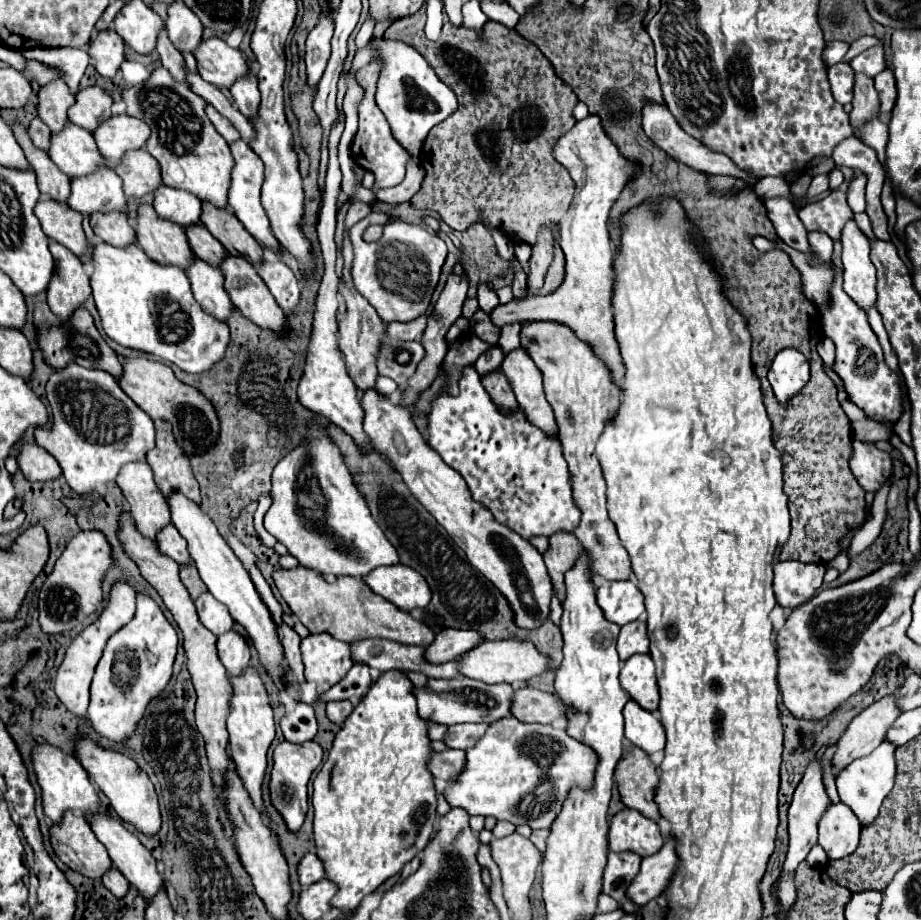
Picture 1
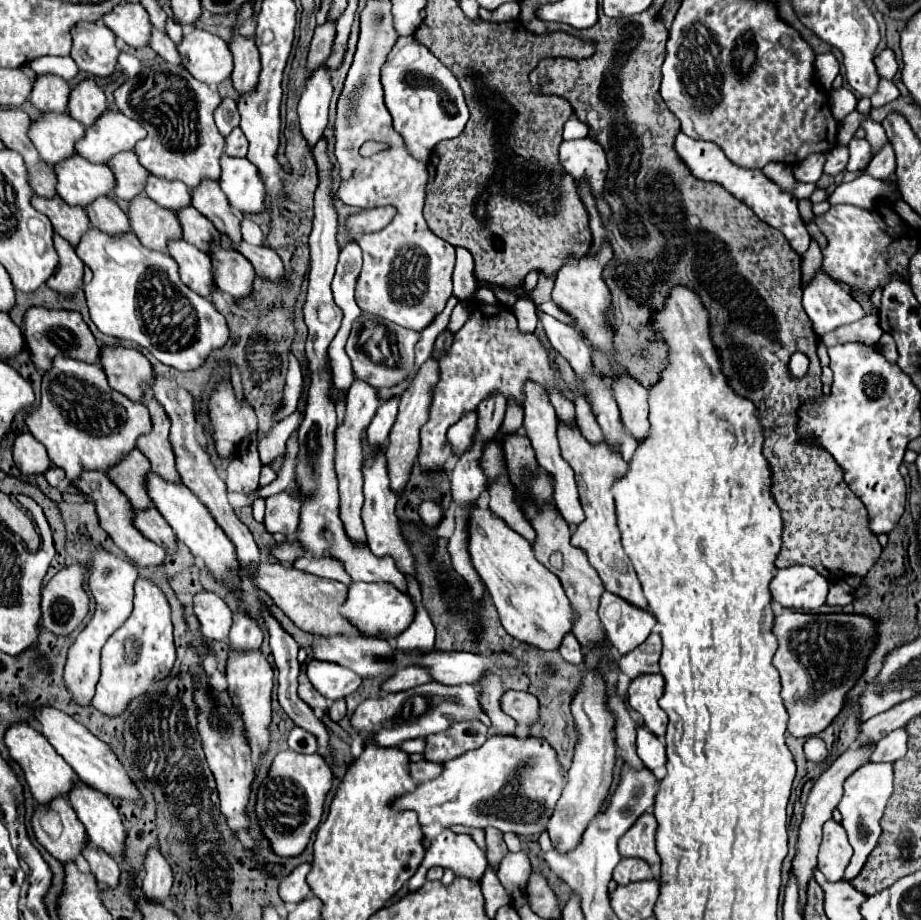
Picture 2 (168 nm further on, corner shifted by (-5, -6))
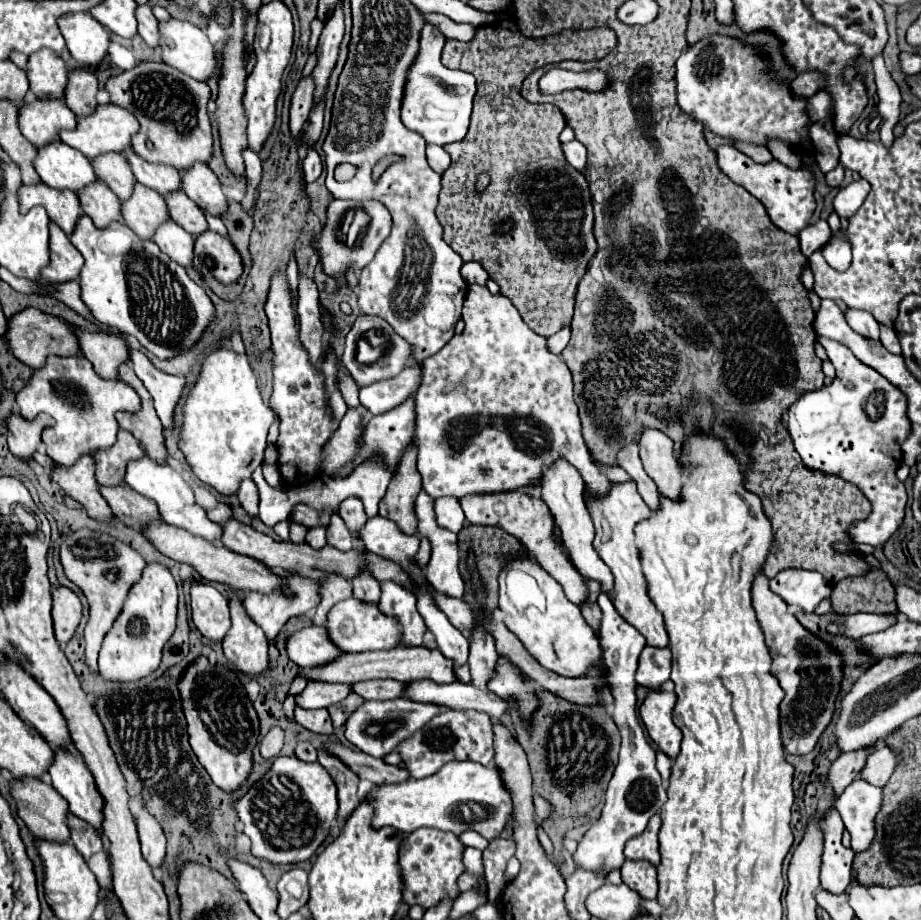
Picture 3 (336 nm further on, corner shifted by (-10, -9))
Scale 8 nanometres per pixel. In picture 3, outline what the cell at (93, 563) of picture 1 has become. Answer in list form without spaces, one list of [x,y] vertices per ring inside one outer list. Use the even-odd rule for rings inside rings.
[[[58,586],[52,592],[52,620],[56,640],[64,646],[76,632],[76,626],[82,618],[82,604],[70,588]]]

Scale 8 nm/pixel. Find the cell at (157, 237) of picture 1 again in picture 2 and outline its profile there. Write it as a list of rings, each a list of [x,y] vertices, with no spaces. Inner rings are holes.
[[[137,197],[129,203],[129,219],[131,231],[147,249],[165,253],[169,241],[183,237],[177,215],[161,209],[159,205],[149,201],[149,197]]]

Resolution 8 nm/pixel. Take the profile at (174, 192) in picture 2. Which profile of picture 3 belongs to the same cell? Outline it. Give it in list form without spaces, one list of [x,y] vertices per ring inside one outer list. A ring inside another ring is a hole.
[[[126,150],[126,160],[134,178],[144,186],[154,188],[158,194],[166,196],[180,188],[180,172],[176,168],[170,168],[168,164],[152,164],[132,150]]]

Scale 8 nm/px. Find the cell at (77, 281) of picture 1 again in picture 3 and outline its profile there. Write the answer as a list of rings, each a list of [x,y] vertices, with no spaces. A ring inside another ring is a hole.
[[[50,222],[50,262],[42,268],[42,278],[48,282],[78,280],[80,270],[82,254],[72,246],[62,228]]]

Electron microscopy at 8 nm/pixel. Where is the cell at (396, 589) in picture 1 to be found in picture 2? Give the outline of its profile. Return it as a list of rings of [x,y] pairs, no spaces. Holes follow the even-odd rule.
[[[377,581],[377,583],[351,583],[347,601],[341,607],[341,615],[349,619],[359,631],[363,631],[367,637],[381,637],[391,639],[397,637],[401,631],[409,627],[409,623],[415,619],[415,603],[409,593],[399,591],[391,583]]]

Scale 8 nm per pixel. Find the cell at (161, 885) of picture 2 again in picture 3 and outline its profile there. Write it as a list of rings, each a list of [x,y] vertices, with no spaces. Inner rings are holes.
[[[142,808],[138,818],[138,834],[140,834],[140,844],[142,844],[142,854],[148,860],[148,864],[152,866],[154,872],[160,872],[162,860],[164,860],[164,852],[166,852],[166,838],[164,832],[158,824],[158,820],[146,810]]]

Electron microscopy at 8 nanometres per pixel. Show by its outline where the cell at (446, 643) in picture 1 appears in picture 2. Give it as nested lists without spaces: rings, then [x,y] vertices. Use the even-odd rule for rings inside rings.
[[[423,665],[399,667],[397,673],[383,683],[383,691],[397,693],[397,691],[405,691],[405,689],[411,689],[411,687],[417,687],[417,685],[423,685],[423,683],[429,683],[429,681],[431,681],[431,673]]]

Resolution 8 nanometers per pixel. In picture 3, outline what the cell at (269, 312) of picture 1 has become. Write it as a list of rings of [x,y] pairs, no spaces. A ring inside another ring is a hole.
[[[206,230],[194,238],[192,264],[202,276],[214,276],[222,284],[232,284],[242,274],[242,260],[232,242],[212,230]]]

